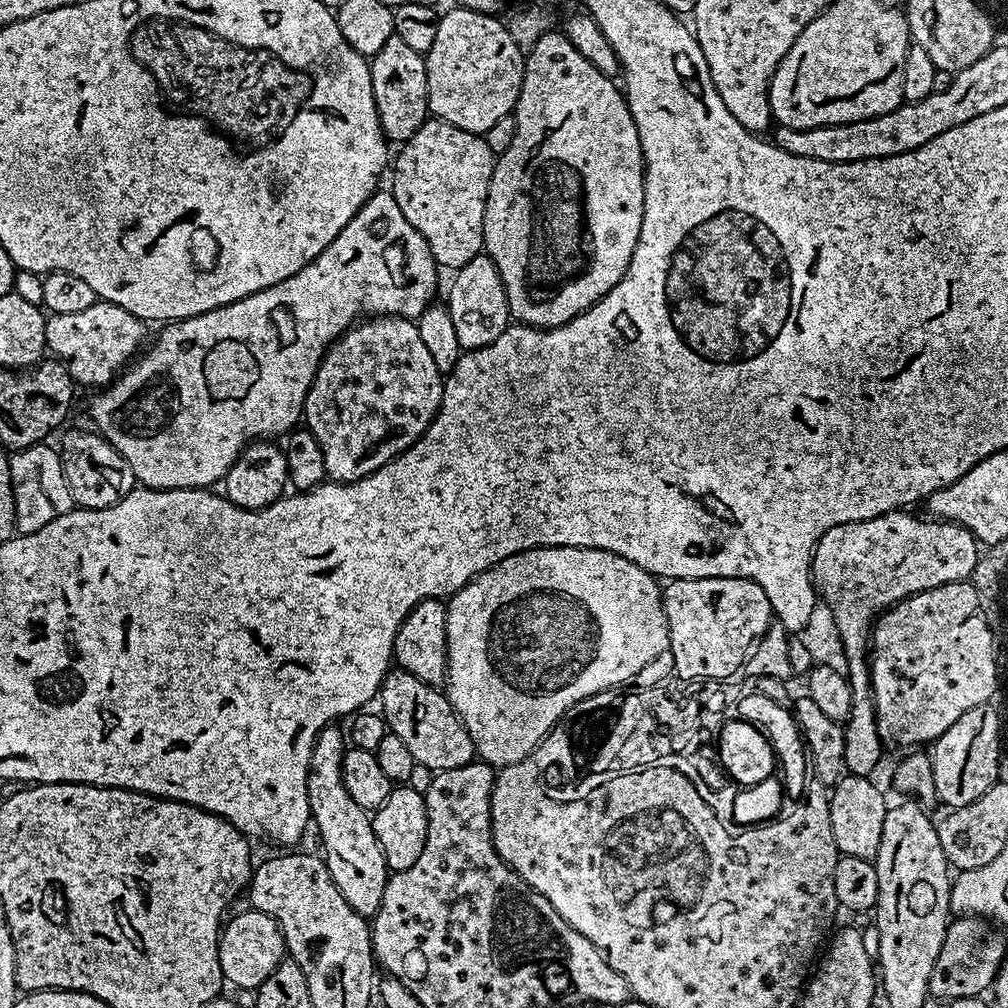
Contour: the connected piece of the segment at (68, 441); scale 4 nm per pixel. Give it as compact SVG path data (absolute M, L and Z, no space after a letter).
M76 428L66 433L64 441L58 444L58 451L76 506L109 508L122 502L122 498L137 487L138 481L134 470L130 470L130 462L126 462L126 458L122 458L122 454L118 454L118 450L114 450L114 446L110 446L110 442L106 442L106 438L95 430L87 432L84 428Z

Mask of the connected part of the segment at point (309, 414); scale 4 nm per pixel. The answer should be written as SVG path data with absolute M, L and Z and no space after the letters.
M373 316L364 318L355 326L342 333L335 344L329 346L328 351L320 360L318 370L314 374L314 382L304 399L303 423L318 438L318 446L322 446L322 458L324 459L324 471L329 481L338 484L349 484L355 480L366 478L374 474L386 462L390 462L398 454L405 452L409 446L428 429L430 421L436 417L436 412L440 409L442 402L442 390L444 389L444 376L434 366L434 357L426 350L426 345L422 342L422 334L418 334L418 326L415 320L404 320L400 316Z

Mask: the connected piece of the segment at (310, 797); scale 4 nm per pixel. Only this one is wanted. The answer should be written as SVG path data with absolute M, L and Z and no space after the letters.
M336 726L324 728L314 742L314 750L310 754L310 770L306 778L306 808L310 813L314 832L320 835L320 844L324 847L322 859L330 870L330 878L334 886L350 902L350 906L365 918L375 916L380 909L382 894L386 890L386 882L390 869L382 846L374 834L372 816L350 794L346 792L346 782L342 782L342 758L346 751L346 736Z

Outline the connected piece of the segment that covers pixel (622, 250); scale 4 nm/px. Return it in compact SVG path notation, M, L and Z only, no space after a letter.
M549 30L544 33L532 48L527 49L524 62L524 81L520 87L520 97L514 109L516 117L516 133L514 142L510 142L510 150L499 153L492 165L490 190L486 198L484 211L484 252L494 262L494 266L502 280L506 292L509 317L515 323L526 324L529 328L557 328L570 322L578 314L582 314L594 302L598 302L626 274L626 266L630 266L630 258L634 254L634 246L638 242L638 234L642 230L642 210L644 209L644 155L642 142L638 138L638 126L634 126L634 118L628 109L623 91L613 77L594 70L592 63L569 42L568 37L559 31Z

